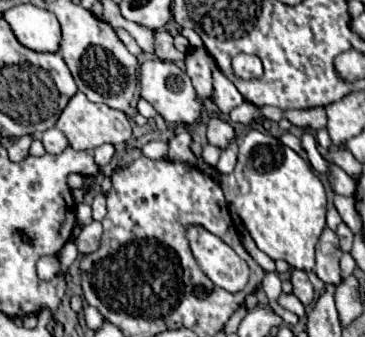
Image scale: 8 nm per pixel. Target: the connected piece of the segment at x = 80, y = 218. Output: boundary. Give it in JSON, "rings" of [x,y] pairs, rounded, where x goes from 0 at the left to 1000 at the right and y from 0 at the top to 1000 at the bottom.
{"rings":[[[225,599],[208,611],[211,623],[211,653],[208,662],[214,665],[216,674],[230,674],[241,665],[247,665],[255,650],[252,650],[252,620],[249,611],[236,602]]]}

